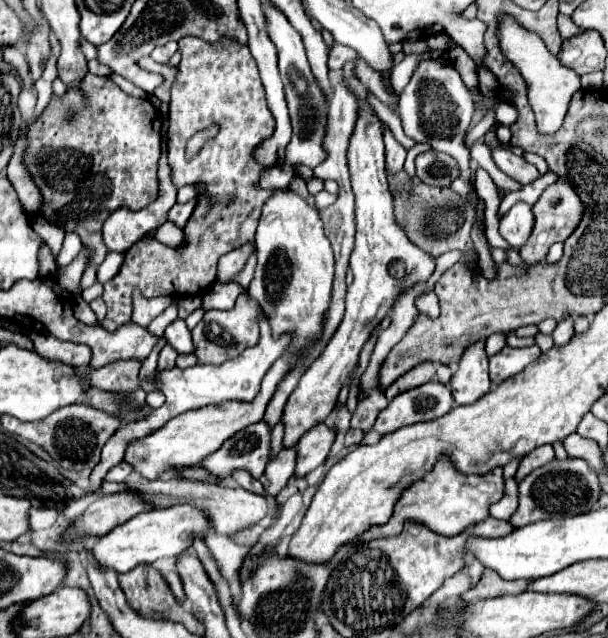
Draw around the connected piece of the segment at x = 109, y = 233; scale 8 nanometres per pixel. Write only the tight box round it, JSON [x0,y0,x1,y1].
[103,144,177,252]

